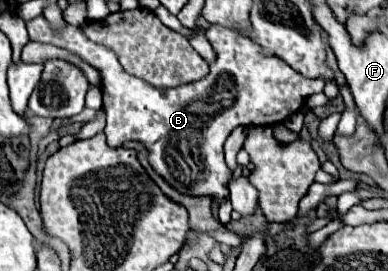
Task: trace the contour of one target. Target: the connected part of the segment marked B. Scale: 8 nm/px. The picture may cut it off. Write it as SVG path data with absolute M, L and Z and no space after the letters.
M38 16L26 26L30 40L66 48L102 72L104 112L108 116L104 132L110 148L120 148L126 142L142 142L148 150L150 166L172 188L188 196L210 196L218 206L228 198L228 180L232 176L232 170L224 162L224 142L230 132L236 126L280 124L292 112L300 110L308 96L324 90L322 80L298 76L282 60L262 56L240 32L218 24L206 30L206 38L216 52L216 60L208 64L206 78L178 88L156 88L130 76L110 48L88 40L82 30L70 24L64 30L52 30Z

